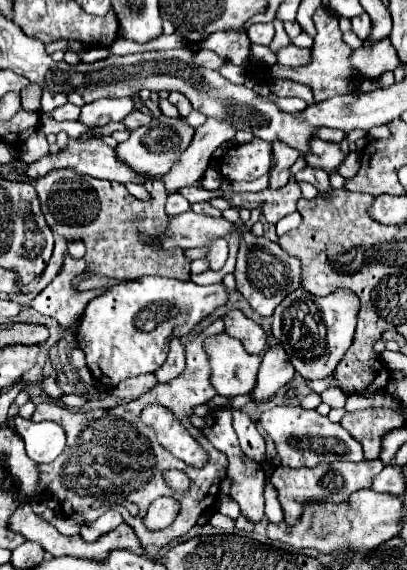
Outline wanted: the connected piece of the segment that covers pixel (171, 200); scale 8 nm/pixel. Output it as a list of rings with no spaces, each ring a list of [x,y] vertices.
[[[168,194],[168,202],[166,202],[166,212],[168,216],[174,216],[174,214],[182,214],[182,212],[188,212],[190,210],[190,202],[180,196],[180,194]]]

